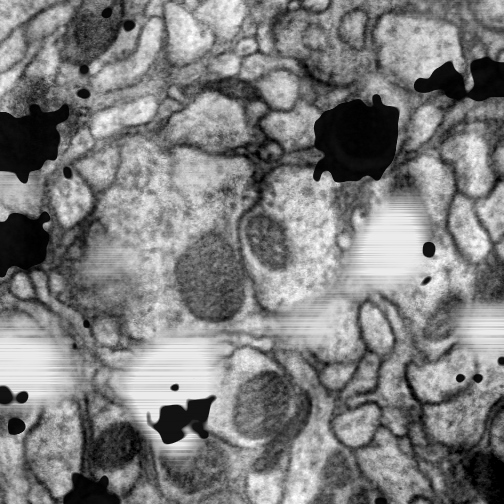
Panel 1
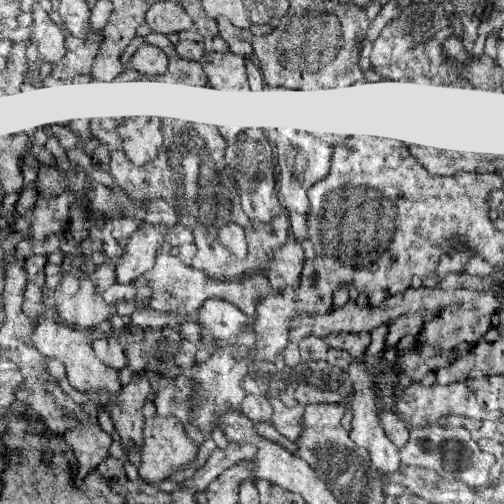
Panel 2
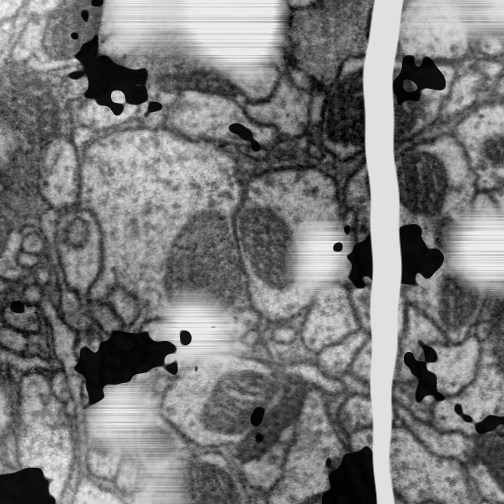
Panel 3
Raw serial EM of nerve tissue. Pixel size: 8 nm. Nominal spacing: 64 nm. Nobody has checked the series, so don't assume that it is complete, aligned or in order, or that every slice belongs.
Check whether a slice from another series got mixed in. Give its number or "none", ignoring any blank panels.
2

